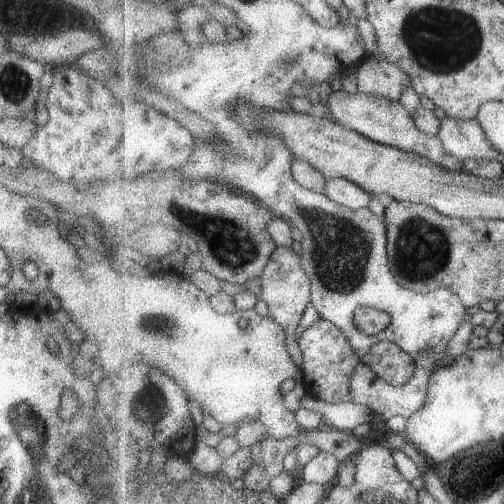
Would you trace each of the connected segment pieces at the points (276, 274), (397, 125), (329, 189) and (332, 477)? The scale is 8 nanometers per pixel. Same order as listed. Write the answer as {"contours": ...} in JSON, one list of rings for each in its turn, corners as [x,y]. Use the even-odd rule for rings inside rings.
{"contours":[[[[279,247],[277,252],[274,252],[273,259],[270,262],[269,268],[266,268],[262,280],[262,291],[260,296],[269,304],[272,317],[277,319],[287,330],[288,335],[288,352],[292,354],[294,362],[298,366],[298,376],[296,377],[296,384],[294,389],[289,392],[285,397],[286,406],[292,413],[297,414],[300,410],[300,401],[306,394],[305,384],[303,382],[303,368],[304,358],[303,352],[299,342],[295,340],[294,334],[298,332],[298,326],[302,324],[302,318],[304,318],[304,312],[308,310],[310,302],[313,300],[313,281],[308,276],[302,262],[302,256],[296,250],[292,248]]],[[[338,91],[331,94],[330,110],[332,119],[344,127],[360,132],[363,136],[385,146],[400,148],[405,152],[412,152],[424,156],[428,160],[437,159],[444,153],[444,146],[439,136],[422,132],[414,121],[410,112],[401,100],[386,100],[384,96],[372,96],[358,91]]],[[[332,178],[326,181],[324,193],[337,204],[359,210],[370,208],[372,198],[375,198],[370,192],[358,186],[348,178]]],[[[321,451],[306,467],[301,467],[300,475],[303,481],[311,484],[322,484],[327,488],[336,485],[342,463],[334,454]]]]}

